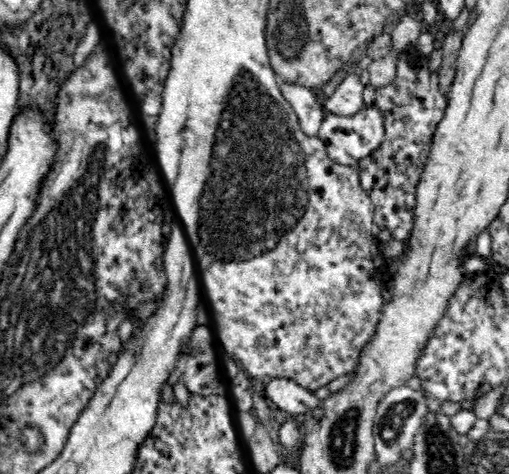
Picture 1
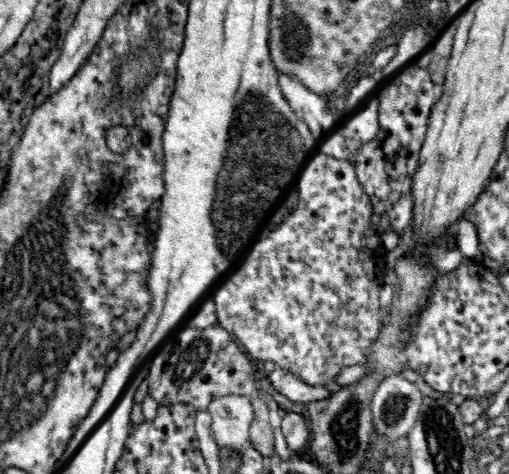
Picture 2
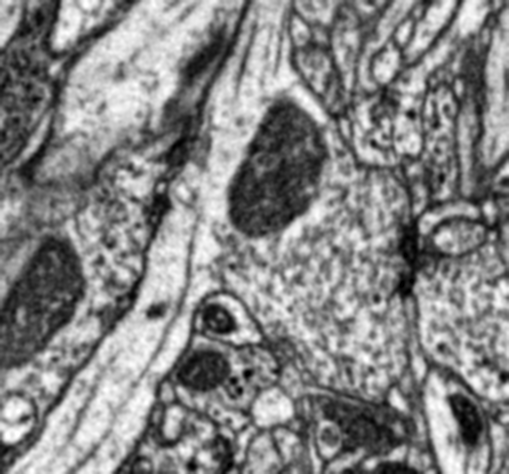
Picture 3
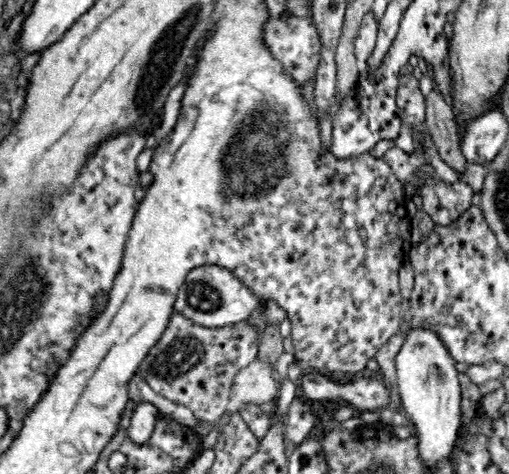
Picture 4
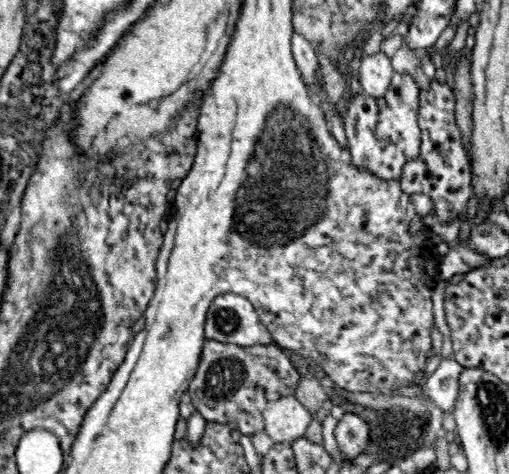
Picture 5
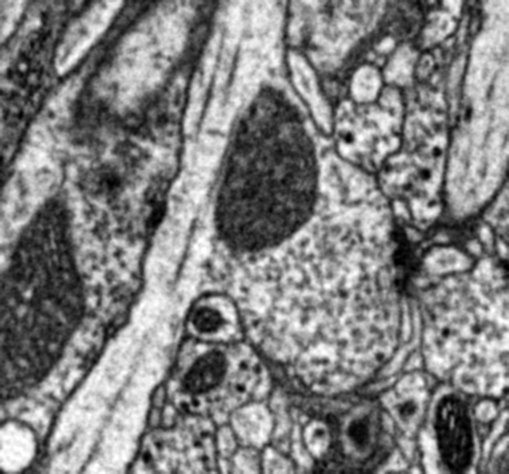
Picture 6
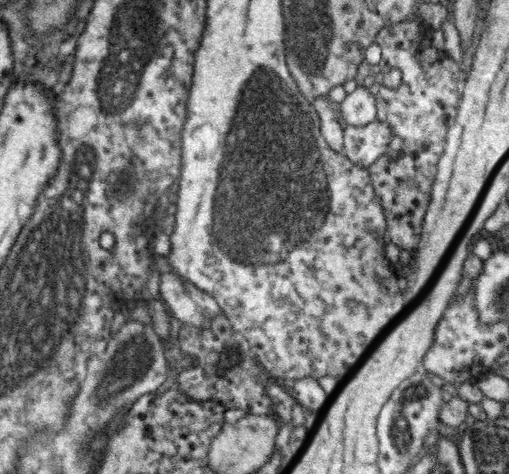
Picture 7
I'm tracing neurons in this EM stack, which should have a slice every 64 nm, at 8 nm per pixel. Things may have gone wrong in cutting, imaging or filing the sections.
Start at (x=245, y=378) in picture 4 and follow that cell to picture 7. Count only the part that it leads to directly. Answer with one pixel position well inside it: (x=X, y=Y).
(x=241, y=447)

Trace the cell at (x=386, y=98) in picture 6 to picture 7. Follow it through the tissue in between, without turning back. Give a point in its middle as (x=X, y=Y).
(x=363, y=146)

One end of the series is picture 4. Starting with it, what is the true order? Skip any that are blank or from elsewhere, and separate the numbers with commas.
4, 3, 5, 6, 2, 1, 7

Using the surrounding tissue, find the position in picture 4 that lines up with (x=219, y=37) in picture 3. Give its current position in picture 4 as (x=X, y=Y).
(x=187, y=18)

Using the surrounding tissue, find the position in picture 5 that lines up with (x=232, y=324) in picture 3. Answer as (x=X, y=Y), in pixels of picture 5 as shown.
(x=244, y=325)

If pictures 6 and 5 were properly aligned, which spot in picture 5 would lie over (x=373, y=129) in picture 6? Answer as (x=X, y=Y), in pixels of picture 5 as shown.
(x=386, y=128)

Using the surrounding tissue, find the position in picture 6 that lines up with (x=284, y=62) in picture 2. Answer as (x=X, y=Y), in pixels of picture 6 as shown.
(x=295, y=49)

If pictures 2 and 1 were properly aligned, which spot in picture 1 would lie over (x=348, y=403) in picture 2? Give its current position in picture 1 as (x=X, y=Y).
(x=347, y=412)

